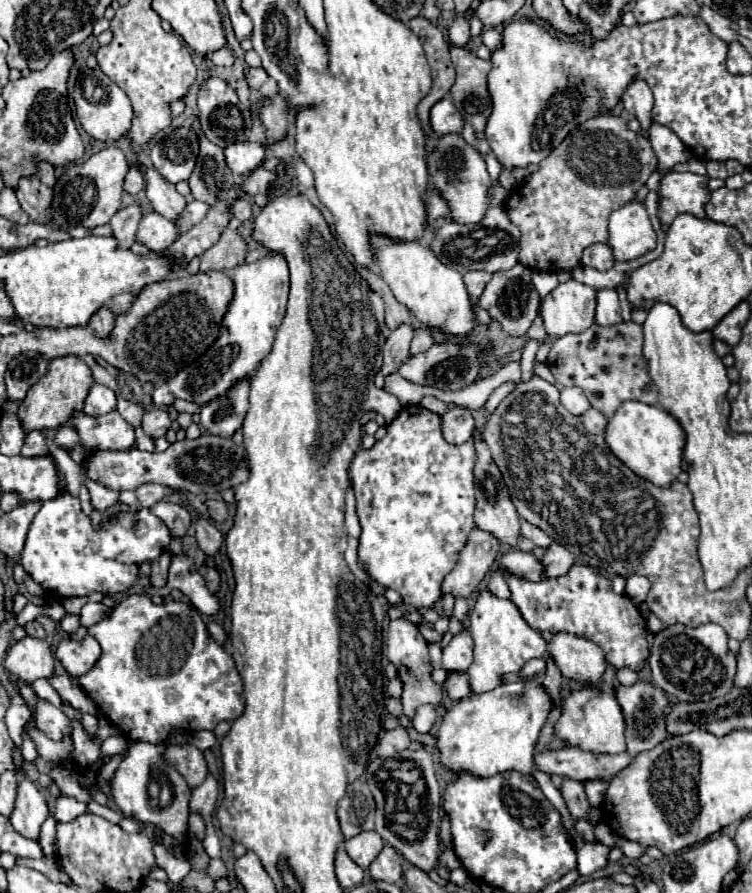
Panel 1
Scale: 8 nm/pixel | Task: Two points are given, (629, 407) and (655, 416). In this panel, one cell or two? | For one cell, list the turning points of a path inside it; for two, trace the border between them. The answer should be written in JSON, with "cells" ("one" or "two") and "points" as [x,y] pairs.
{"cells":"one","points":[[645,410]]}

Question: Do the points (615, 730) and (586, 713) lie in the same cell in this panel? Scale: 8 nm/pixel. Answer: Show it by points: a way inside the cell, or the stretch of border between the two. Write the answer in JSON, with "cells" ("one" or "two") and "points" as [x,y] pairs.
{"cells":"one","points":[[601,723]]}

